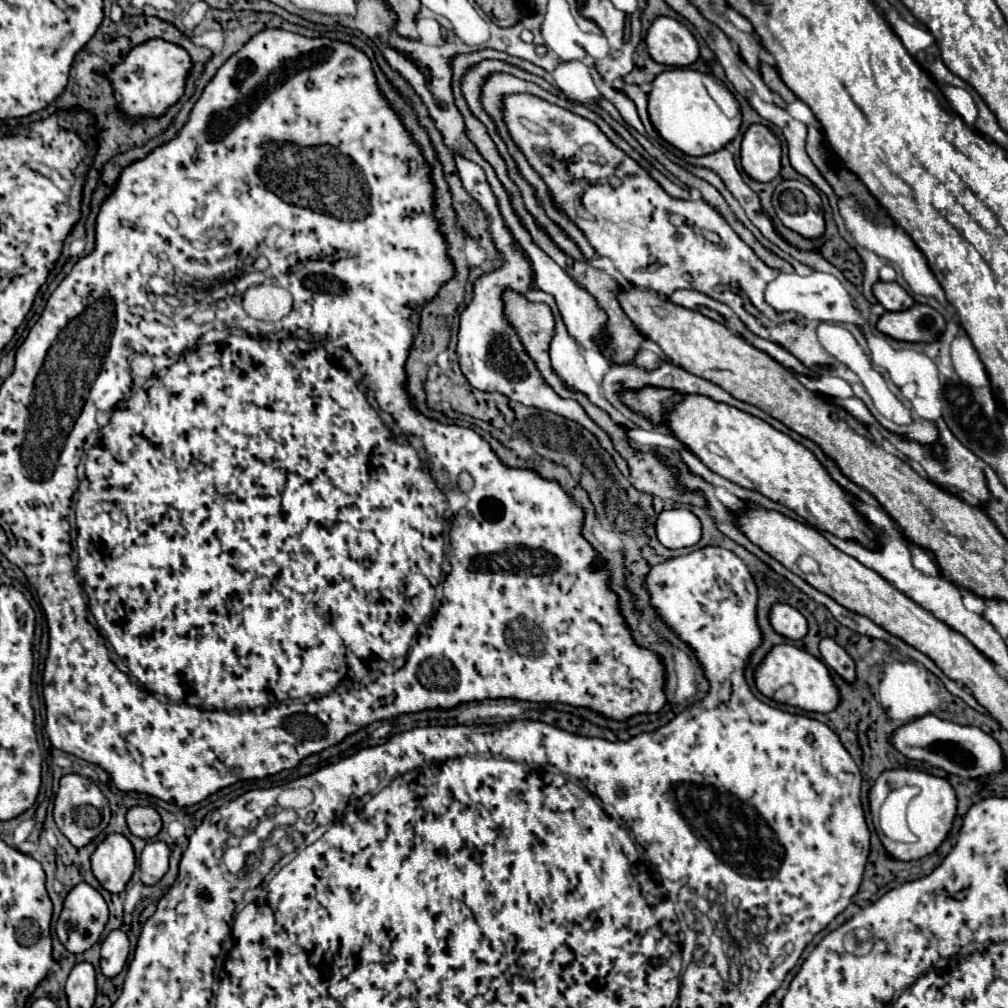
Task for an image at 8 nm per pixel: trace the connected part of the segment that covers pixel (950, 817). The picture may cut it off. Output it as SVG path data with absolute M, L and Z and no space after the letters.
M887 770L883 772L875 786L871 788L869 792L869 802L871 802L871 814L873 814L873 820L875 820L875 826L877 826L877 816L879 816L879 808L883 804L883 800L887 798L887 794L899 786L905 786L905 784L915 784L921 788L921 806L919 806L919 812L917 812L917 836L919 840L915 844L903 844L903 842L893 842L889 840L879 828L879 838L885 846L885 850L889 852L889 856L897 858L897 860L917 860L917 858L923 858L931 852L935 852L939 848L939 844L949 836L951 832L951 826L953 826L953 820L955 820L955 814L957 814L957 796L955 796L955 790L953 786L945 780L945 778L939 778L939 776L933 776L933 774L927 774L927 772L919 772L919 770Z

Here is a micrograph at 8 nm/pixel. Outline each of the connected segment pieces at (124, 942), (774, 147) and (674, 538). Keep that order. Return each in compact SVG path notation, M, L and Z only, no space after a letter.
M113 930L101 944L101 972L107 978L115 978L127 962L129 938L121 930Z
M751 124L741 142L741 166L757 182L771 182L781 168L781 142L763 124Z
M687 508L665 510L657 518L657 538L667 548L685 548L701 540L701 522Z

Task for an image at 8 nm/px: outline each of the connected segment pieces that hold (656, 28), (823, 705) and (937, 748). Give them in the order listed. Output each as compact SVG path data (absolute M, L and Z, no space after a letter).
M659 16L647 32L651 58L665 66L689 66L699 58L699 46L689 28L673 18Z
M779 644L767 654L763 664L755 672L755 682L757 690L769 698L773 698L783 686L793 686L795 694L783 698L783 702L799 706L807 712L833 712L835 704L839 704L839 690L829 674L829 668L809 652L791 644Z
M931 714L895 730L893 744L907 758L925 760L931 766L943 768L945 772L961 778L979 778L995 772L1003 772L1003 768L1007 768L1007 760L1003 760L1003 750L991 734L983 732L977 726L961 726Z

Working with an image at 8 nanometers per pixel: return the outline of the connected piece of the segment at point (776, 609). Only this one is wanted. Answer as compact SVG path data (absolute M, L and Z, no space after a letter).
M775 604L771 608L771 624L777 634L789 640L801 640L809 630L805 616L789 604Z

